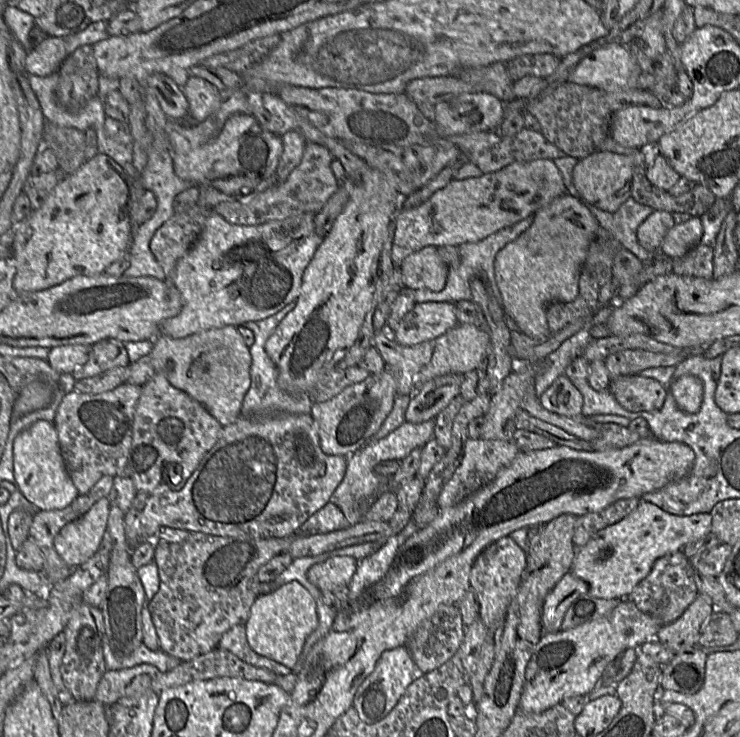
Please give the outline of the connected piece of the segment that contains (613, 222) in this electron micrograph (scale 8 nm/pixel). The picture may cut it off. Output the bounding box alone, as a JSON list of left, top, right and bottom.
[587,198,660,263]

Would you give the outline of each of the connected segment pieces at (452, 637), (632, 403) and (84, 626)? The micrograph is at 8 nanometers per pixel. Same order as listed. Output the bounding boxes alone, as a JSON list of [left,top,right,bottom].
[[406,604,465,674],[608,375,668,412],[60,601,107,701]]

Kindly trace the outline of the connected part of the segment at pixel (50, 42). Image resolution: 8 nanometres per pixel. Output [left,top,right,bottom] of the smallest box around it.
[24,37,68,77]

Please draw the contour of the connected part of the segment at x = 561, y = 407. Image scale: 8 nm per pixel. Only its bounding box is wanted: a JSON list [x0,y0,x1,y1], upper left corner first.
[539,375,583,417]

